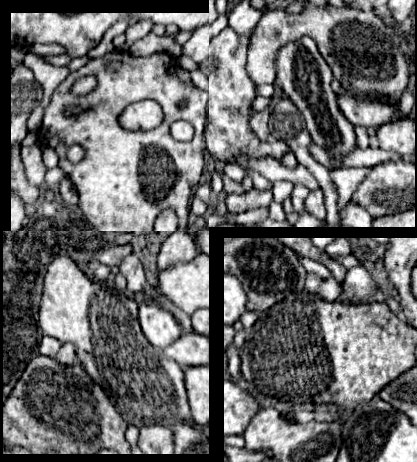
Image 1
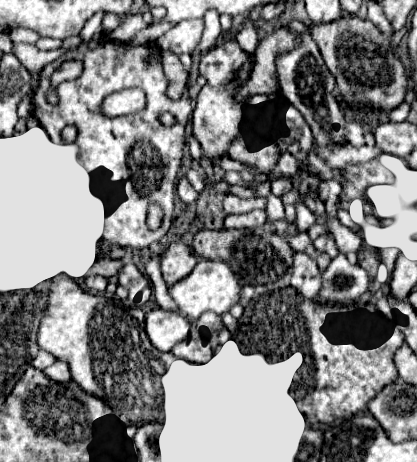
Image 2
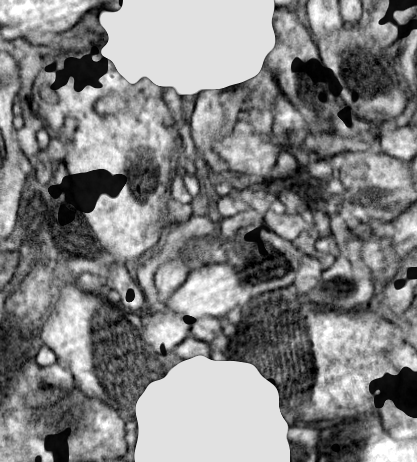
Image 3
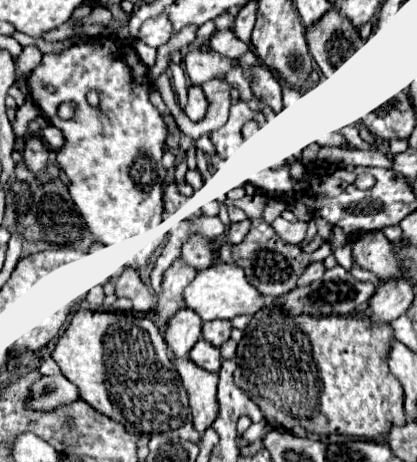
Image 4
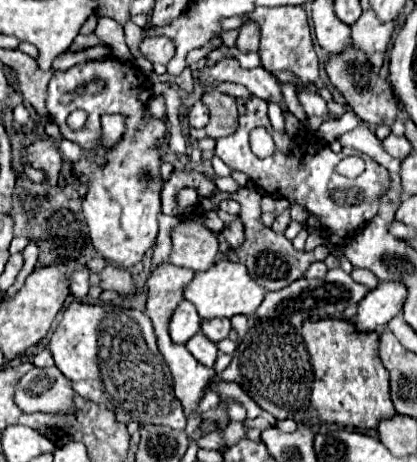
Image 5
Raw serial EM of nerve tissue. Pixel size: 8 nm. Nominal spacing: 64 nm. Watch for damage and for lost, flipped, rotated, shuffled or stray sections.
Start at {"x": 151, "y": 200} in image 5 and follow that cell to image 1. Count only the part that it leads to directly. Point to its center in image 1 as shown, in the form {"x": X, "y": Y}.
{"x": 130, "y": 178}

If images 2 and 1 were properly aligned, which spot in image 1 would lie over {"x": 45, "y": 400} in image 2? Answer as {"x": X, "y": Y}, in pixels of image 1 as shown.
{"x": 51, "y": 387}

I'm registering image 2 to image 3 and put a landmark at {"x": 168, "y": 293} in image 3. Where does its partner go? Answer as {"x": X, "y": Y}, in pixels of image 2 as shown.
{"x": 175, "y": 285}

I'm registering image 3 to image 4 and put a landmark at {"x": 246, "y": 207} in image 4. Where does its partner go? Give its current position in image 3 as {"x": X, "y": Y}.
{"x": 235, "y": 200}

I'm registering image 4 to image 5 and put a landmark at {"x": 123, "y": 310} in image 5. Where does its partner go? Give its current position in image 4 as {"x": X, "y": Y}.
{"x": 131, "y": 320}

